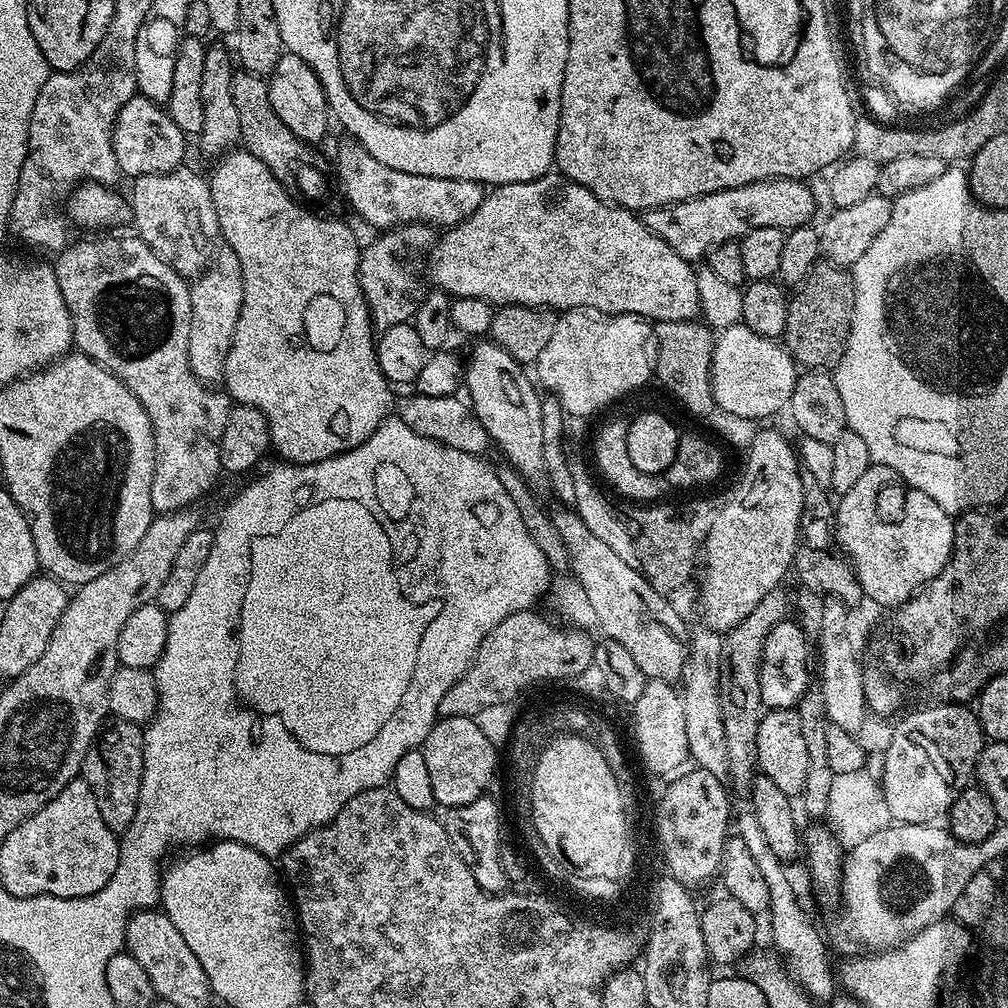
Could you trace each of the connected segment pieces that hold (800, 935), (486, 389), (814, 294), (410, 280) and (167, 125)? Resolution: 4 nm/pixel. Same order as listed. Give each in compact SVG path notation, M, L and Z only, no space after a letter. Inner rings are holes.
M745 804L734 812L734 832L746 844L746 850L753 855L762 878L765 879L767 889L770 890L770 904L768 918L772 940L778 948L777 953L784 961L790 977L801 989L816 1000L830 997L836 991L836 976L828 962L828 944L825 937L816 930L808 920L803 908L798 904L796 894L788 880L787 874L780 862L781 857L766 838L762 830L759 813L751 805Z
M495 342L487 343L473 346L472 357L466 360L462 372L466 388L468 384L467 399L471 410L478 422L482 422L489 441L495 447L496 444L500 447L499 455L512 464L529 487L533 490L547 489L549 482L542 438L542 396L536 393L537 385L533 377L524 373L527 372L525 365L519 364Z
M831 262L817 263L803 284L791 293L782 344L801 369L828 370L839 364L848 345L855 297L851 275Z
M401 224L399 228L384 230L377 240L363 245L360 254L360 289L368 303L373 325L383 330L390 326L409 323L415 317L426 288L420 285L416 272L404 259L411 252L420 252L433 243L433 229L427 224Z
M134 95L118 114L112 127L112 145L116 151L116 161L125 177L135 178L146 174L172 172L181 167L184 160L184 140L186 133L178 130L161 105L155 104L142 95Z

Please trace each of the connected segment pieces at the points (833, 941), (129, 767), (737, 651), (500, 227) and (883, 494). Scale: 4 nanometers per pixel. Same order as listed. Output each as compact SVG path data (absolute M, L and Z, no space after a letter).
M938 824L886 825L849 849L843 857L840 899L842 898L844 904L839 916L831 922L828 932L826 930L831 947L844 953L844 956L899 947L926 926L945 919L970 878L979 875L985 865L992 863L985 840L974 844L964 843L954 838L947 827Z
M128 720L112 723L109 723L98 737L98 752L100 748L100 760L108 771L108 781L104 784L104 796L103 792L97 795L96 801L98 810L102 810L102 822L106 822L106 826L110 826L112 832L123 834L130 826L130 822L134 822L138 806L140 793L138 765L144 755L144 734L141 725L132 724Z
M783 587L770 590L770 594L766 594L766 598L762 598L762 602L758 602L758 606L754 606L754 610L750 610L750 614L746 614L746 618L742 618L742 622L738 622L738 626L734 626L723 637L723 659L726 665L722 680L726 693L721 699L721 706L728 751L728 784L735 795L747 795L758 772L758 726L766 710L761 700L760 653L764 650L764 642L770 630L789 619L788 596L784 591Z
M559 174L539 176L538 179L530 182L514 182L493 187L485 195L482 206L478 206L478 210L474 214L467 216L461 224L451 225L445 232L448 233L441 240L439 237L431 245L432 257L428 260L428 276L436 283L433 285L439 291L448 293L452 298L487 300L493 306L524 304L528 308L541 307L549 310L591 310L593 313L603 314L605 317L643 316L649 322L696 320L700 316L698 282L693 265L678 254L674 254L674 250L670 250L670 246L666 246L666 242L662 242L662 238L658 238L651 232L633 209L617 208L614 204L608 204L590 190L586 190L586 186L578 186L572 180L567 180Z
M873 464L852 486L843 489L841 496L844 497L834 508L835 543L848 557L863 595L874 598L884 610L895 610L905 604L943 570L946 562L950 562L956 529L953 517L942 510L930 494L905 486L886 466Z

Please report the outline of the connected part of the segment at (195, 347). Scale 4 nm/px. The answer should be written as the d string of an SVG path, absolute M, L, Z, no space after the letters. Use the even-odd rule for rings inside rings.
M218 264L218 268L209 267L206 270L206 278L199 275L190 284L190 370L194 370L197 378L209 386L224 379L226 354L232 345L232 335L240 317L244 293L240 264L237 268L224 268L224 276L220 274L222 270Z

